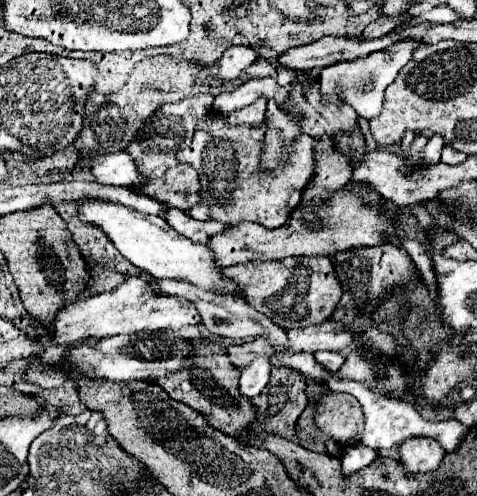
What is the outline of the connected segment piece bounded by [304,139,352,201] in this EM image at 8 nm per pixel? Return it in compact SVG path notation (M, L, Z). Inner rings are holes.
M330 139L318 141L316 151L316 171L312 183L304 191L304 201L312 197L326 197L328 191L336 191L352 179L352 167L346 157L338 155Z

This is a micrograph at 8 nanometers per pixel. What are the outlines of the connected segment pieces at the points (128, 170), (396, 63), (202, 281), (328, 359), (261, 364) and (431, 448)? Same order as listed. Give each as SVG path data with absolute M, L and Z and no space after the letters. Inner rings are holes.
M126 151L96 157L90 165L90 173L96 177L98 183L104 183L104 185L138 187L146 183L146 177L138 171L134 157L126 155Z
M400 39L394 45L390 45L386 51L376 51L366 57L354 59L350 63L334 63L330 67L324 67L320 71L320 79L318 79L322 99L328 103L344 101L350 107L354 107L354 111L360 117L366 117L366 119L378 117L382 111L384 89L398 77L398 71L412 59L414 49L418 49L422 45L426 45L424 39Z
M94 199L78 203L78 217L86 223L94 223L102 227L104 233L116 245L116 249L132 265L140 267L144 273L156 279L178 279L178 281L188 281L194 287L202 287L206 291L214 291L220 295L232 295L232 297L242 295L242 289L238 287L238 283L222 275L222 267L216 265L214 253L210 247L190 243L190 239L174 231L162 217L142 215L130 207L122 207L118 203L94 201Z
M318 351L318 353L316 353L316 357L318 357L318 363L322 363L326 369L330 369L330 373L336 373L336 371L342 367L342 363L344 363L342 353Z
M258 355L240 373L240 391L242 391L242 395L246 395L250 399L260 395L260 391L270 381L270 371L272 371L272 361L268 357L264 357L264 355Z
M408 439L400 445L400 463L406 475L430 473L438 469L444 455L446 453L442 453L442 447L438 447L434 439Z

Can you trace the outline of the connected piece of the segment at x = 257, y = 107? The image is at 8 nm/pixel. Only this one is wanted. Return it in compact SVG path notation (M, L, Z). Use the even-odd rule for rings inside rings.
M258 99L258 103L252 103L250 107L244 107L242 111L234 111L228 115L228 123L234 125L258 125L264 121L264 111L266 111L266 99Z

